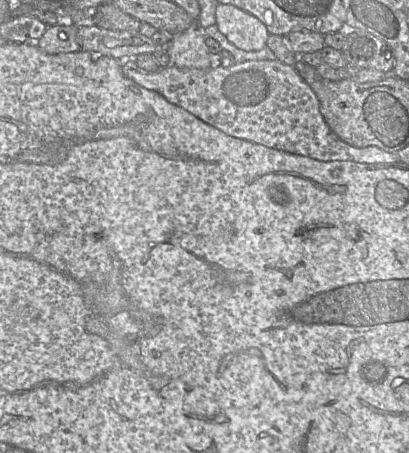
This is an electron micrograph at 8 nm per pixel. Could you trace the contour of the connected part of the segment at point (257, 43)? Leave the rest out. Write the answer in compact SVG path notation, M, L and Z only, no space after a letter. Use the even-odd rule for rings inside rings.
M223 3L217 5L215 16L220 32L237 48L258 51L266 46L270 33L256 16Z

